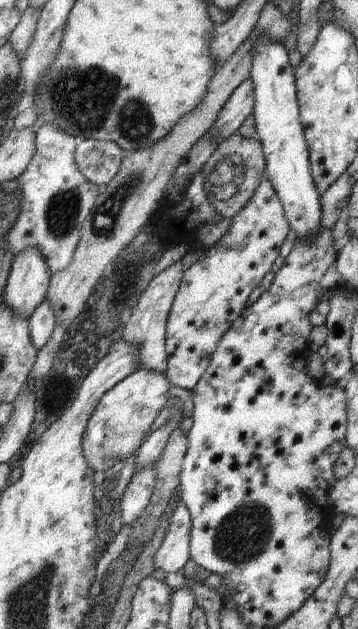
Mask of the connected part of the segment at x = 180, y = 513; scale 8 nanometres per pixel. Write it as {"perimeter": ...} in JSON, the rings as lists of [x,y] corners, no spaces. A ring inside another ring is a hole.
{"perimeter":[[[180,502],[170,517],[170,526],[161,548],[153,556],[155,569],[167,574],[183,572],[190,560],[191,514]]]}

